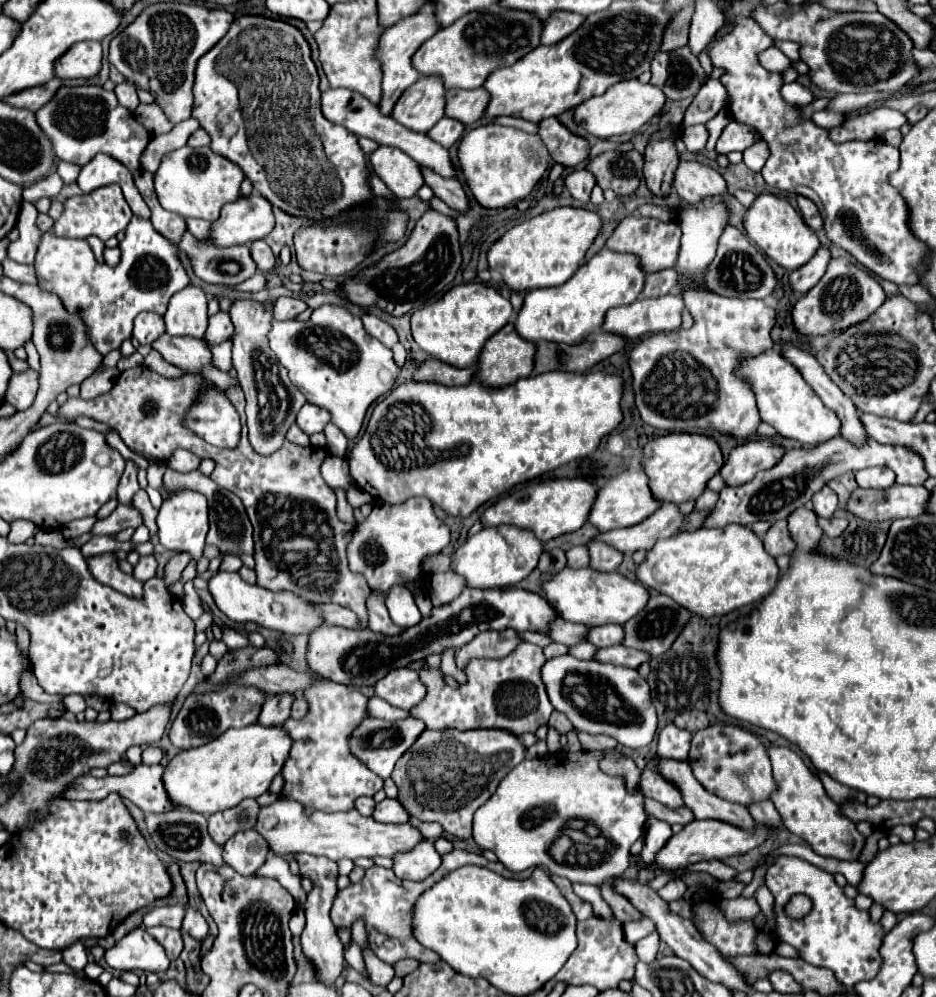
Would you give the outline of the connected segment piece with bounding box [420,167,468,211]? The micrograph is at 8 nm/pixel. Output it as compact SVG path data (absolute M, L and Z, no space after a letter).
M420 167L422 169L422 177L424 177L424 183L432 189L434 197L442 199L448 207L452 209L468 209L468 199L466 199L466 193L460 185L458 179L452 179L452 177L442 177L438 173L434 173L432 169L428 167Z

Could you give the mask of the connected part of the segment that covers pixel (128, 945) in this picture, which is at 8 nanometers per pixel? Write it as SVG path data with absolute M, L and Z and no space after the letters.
M140 925L124 935L112 949L106 951L106 963L116 971L154 971L164 973L170 965L164 949L148 937Z

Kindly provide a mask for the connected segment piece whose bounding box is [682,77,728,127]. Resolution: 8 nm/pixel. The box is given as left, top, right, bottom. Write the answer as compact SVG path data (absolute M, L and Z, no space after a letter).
M710 77L706 85L696 93L692 103L686 109L684 115L684 127L688 125L698 125L698 123L708 123L712 117L720 113L720 109L728 107L728 91L719 79Z

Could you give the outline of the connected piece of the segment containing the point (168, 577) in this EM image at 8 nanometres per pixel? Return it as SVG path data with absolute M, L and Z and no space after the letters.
M174 553L174 557L166 563L164 567L164 585L170 587L180 579L180 573L184 571L184 567L188 565L192 557L188 557L188 553Z

